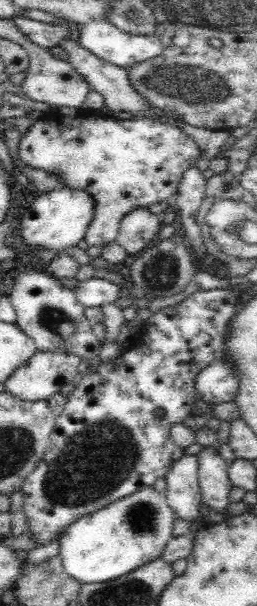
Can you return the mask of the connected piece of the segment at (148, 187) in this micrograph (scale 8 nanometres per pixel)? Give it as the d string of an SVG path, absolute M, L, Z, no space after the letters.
M82 107L74 116L63 115L58 110L45 113L27 128L16 146L18 158L36 170L44 170L55 176L64 187L84 191L94 199L94 216L88 224L85 240L89 246L102 247L115 241L120 224L132 210L147 207L148 204L172 199L183 174L194 167L202 156L201 148L178 127L150 117L118 119L104 115L100 110L86 110Z

